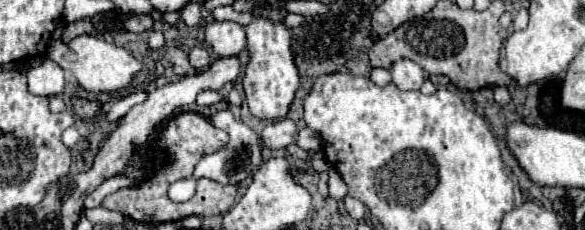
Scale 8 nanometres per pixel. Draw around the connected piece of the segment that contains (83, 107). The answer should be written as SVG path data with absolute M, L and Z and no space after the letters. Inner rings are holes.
M75 98L73 100L73 110L81 118L91 118L99 108L101 108L101 104L97 104L97 102L85 102L81 98Z

